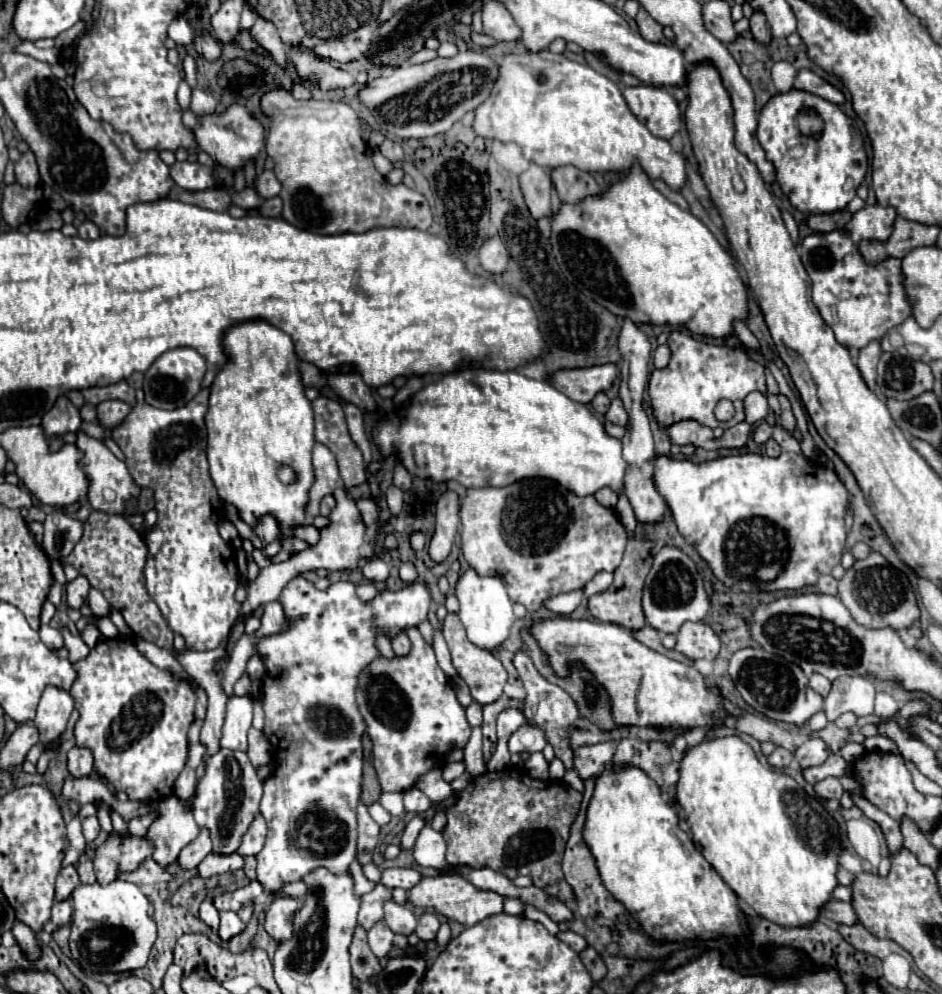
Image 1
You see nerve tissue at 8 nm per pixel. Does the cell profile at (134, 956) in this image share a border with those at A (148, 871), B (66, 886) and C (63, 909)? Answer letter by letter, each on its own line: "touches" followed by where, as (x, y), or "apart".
A: touches (128, 881)
B: touches (73, 890)
C: touches (72, 910)

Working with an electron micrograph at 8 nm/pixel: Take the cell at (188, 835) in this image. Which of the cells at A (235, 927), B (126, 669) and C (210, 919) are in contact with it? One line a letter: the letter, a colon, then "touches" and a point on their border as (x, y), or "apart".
A: apart
B: touches (165, 798)
C: apart

